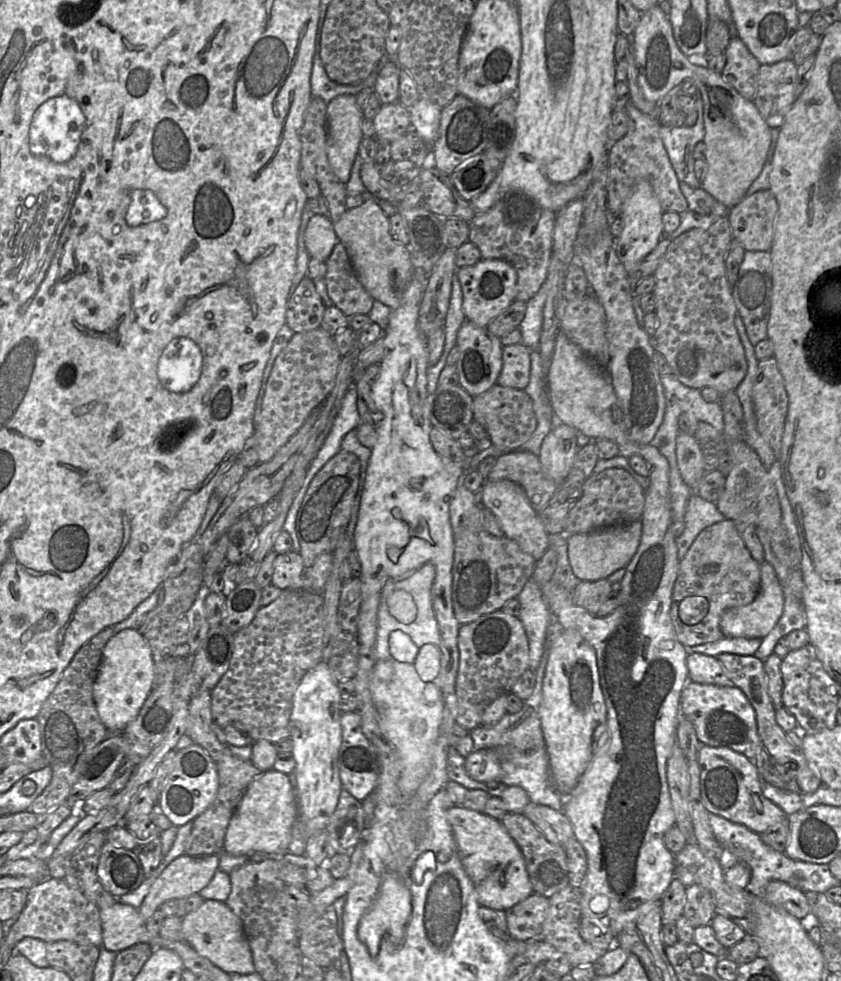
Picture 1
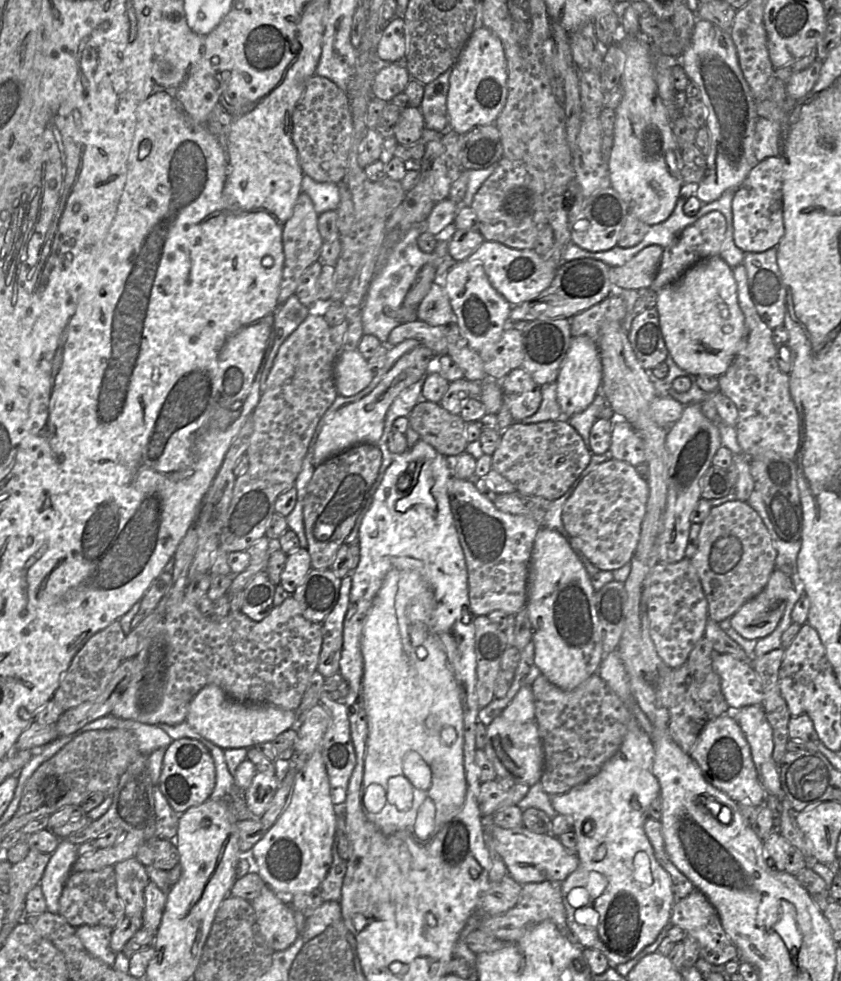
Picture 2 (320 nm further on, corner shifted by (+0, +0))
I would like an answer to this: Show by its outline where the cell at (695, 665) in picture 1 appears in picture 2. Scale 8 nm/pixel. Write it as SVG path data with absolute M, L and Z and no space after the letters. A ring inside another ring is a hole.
M714 654L712 668L720 677L721 690L732 712L745 706L762 706L763 686L750 662L730 654Z

